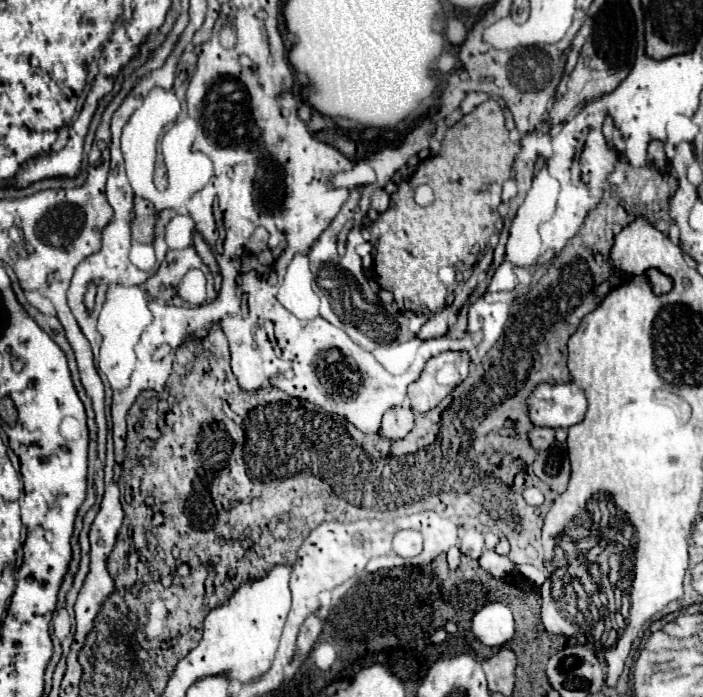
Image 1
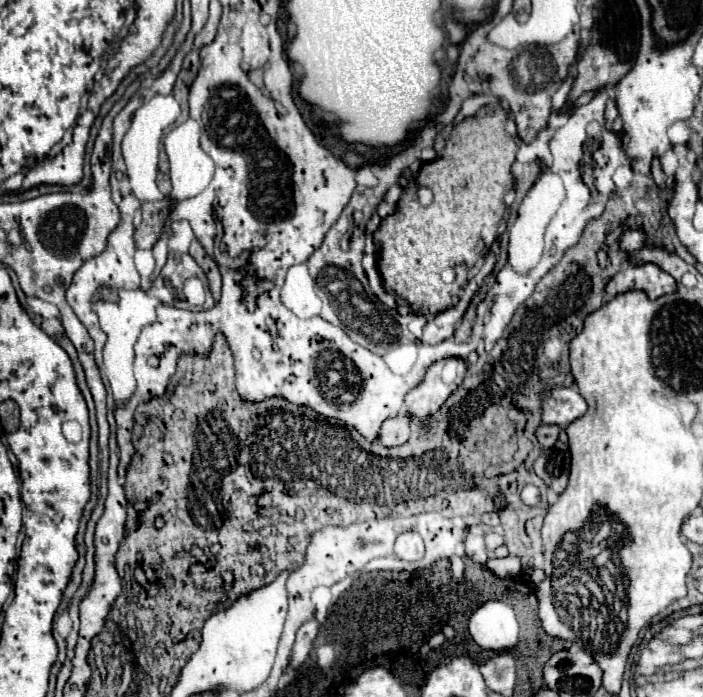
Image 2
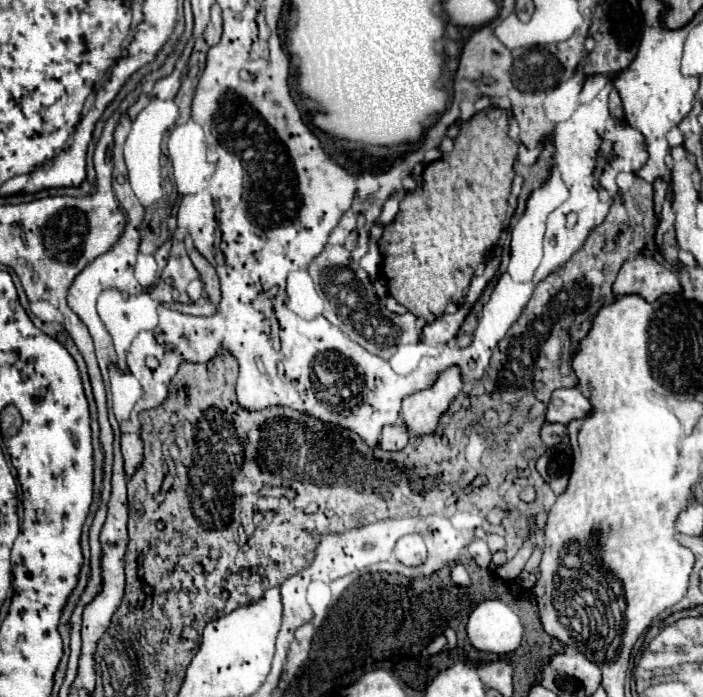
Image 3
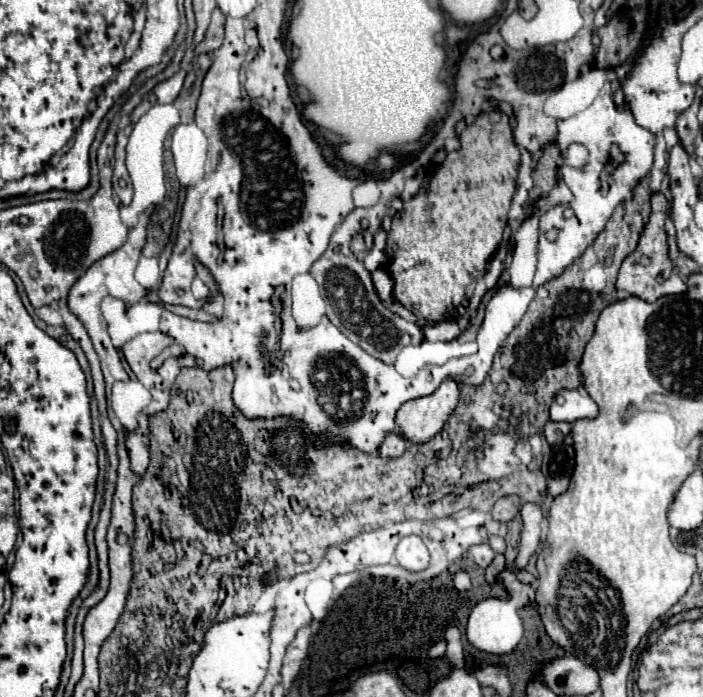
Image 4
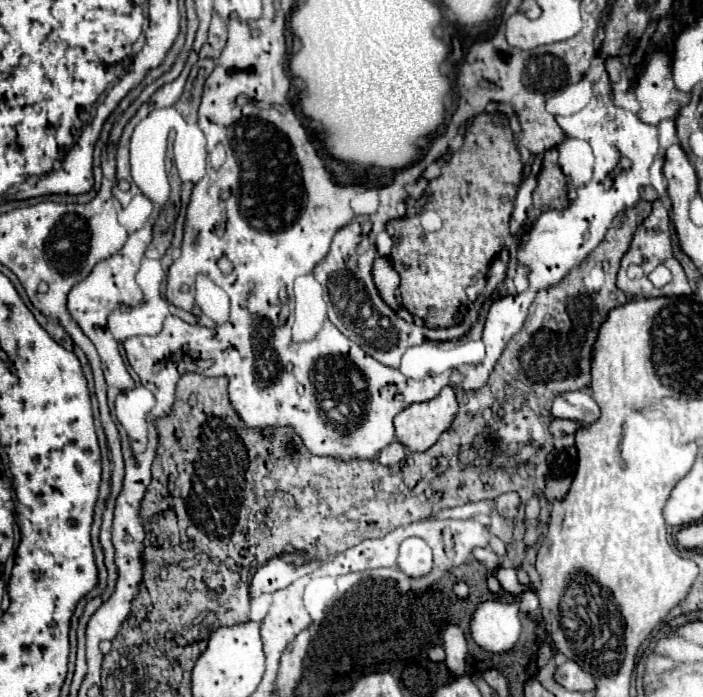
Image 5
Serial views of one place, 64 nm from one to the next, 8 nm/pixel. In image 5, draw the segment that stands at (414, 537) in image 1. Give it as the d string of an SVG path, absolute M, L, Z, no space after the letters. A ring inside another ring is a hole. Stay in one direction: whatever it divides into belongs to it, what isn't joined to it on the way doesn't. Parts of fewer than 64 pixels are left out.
M408 538L400 546L398 568L410 578L422 578L432 570L432 550L420 538Z

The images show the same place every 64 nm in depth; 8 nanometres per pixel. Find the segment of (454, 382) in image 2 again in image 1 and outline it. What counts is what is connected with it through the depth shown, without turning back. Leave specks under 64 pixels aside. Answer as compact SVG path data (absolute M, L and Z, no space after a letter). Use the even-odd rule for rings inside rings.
M442 352L428 360L422 376L408 386L414 412L436 408L468 376L470 358L466 352Z

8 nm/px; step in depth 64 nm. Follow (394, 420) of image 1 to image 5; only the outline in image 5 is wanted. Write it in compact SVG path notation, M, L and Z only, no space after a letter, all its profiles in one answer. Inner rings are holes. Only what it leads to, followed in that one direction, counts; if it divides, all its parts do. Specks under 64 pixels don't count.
M394 442L394 444L390 444L388 448L384 448L382 450L382 454L380 454L380 464L382 466L392 466L392 464L398 464L398 462L402 462L406 456L406 450L404 450L404 446L402 444L398 444L398 442Z

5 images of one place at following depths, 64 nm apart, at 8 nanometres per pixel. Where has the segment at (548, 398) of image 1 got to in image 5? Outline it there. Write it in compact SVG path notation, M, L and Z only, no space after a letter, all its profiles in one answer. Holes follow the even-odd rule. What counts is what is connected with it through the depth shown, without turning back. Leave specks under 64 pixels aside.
M576 390L576 392L564 392L554 400L552 416L590 424L600 418L600 408L588 394L588 390Z

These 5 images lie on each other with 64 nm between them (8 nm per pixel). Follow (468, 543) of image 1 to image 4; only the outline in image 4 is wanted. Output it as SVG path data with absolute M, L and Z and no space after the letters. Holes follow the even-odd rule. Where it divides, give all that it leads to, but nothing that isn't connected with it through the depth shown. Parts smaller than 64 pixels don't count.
M478 544L478 546L472 546L470 548L470 554L474 558L474 562L482 568L488 568L488 564L494 560L496 552L492 552L492 548L488 544Z

